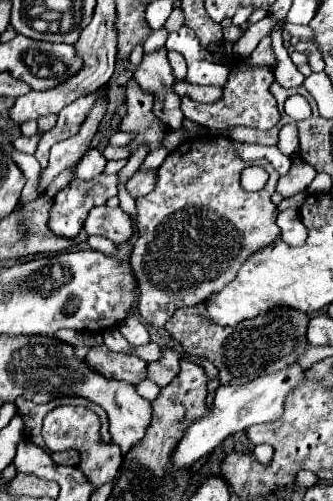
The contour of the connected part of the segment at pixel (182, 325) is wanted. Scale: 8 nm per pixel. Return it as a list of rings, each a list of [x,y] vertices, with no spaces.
[[[195,304],[189,308],[177,308],[175,314],[165,324],[165,330],[181,342],[189,356],[207,358],[219,370],[219,382],[243,384],[265,372],[277,372],[301,356],[307,348],[307,324],[309,316],[301,310],[289,306],[277,306],[267,310],[253,320],[243,320],[235,326],[215,324],[205,316],[205,304]]]

